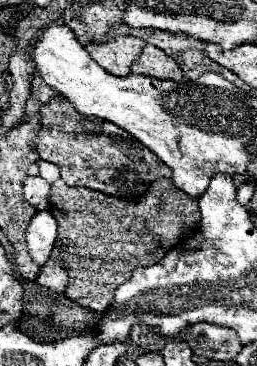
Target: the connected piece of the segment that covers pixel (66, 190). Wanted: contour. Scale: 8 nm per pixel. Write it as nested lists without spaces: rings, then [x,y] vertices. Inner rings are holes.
[[[170,178],[154,180],[148,186],[148,190],[134,200],[124,200],[124,198],[108,196],[104,192],[86,190],[86,188],[70,188],[64,182],[56,182],[52,184],[50,209],[58,224],[58,242],[62,244],[60,260],[64,262],[64,268],[70,278],[64,294],[72,302],[96,312],[106,310],[104,306],[114,298],[114,290],[122,282],[130,280],[130,270],[134,270],[136,266],[148,266],[158,262],[160,258],[166,256],[170,248],[182,242],[184,228],[196,230],[200,224],[198,198],[186,196],[186,192],[182,192],[180,188],[174,188]]]

